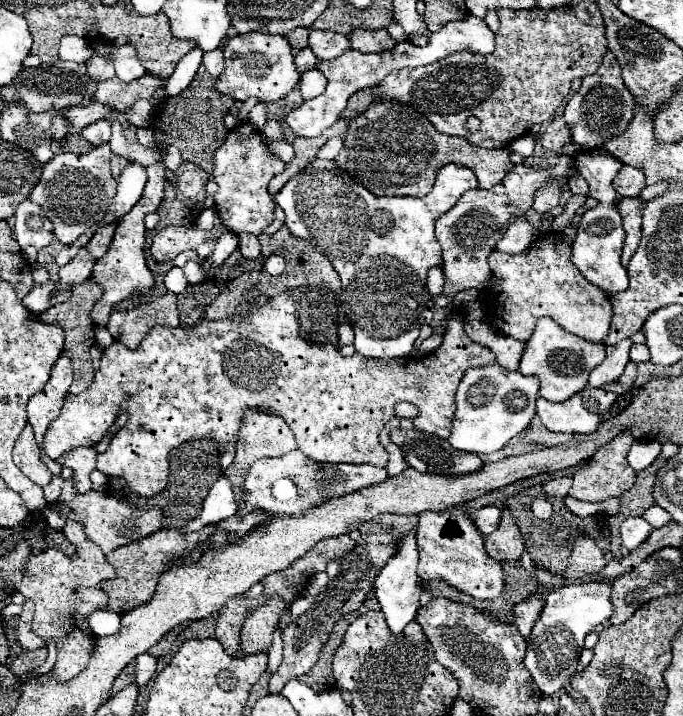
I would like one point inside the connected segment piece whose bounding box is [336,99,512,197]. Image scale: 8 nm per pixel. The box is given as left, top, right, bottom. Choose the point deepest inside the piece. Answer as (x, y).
(394, 150)

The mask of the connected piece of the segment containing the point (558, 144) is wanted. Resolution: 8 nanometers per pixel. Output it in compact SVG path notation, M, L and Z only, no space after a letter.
M556 117L548 129L542 133L542 145L558 155L564 155L564 145L566 143L572 143L572 137L570 137L570 129L566 125L566 121L562 117Z

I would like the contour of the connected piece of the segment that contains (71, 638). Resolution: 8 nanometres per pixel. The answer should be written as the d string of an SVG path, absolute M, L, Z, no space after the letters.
M66 521L62 535L74 547L74 553L66 555L49 548L32 555L24 564L24 578L17 590L34 601L34 631L42 639L56 641L58 659L52 669L54 675L58 675L58 679L72 679L84 671L90 657L90 647L94 647L94 633L90 631L86 617L92 611L106 607L106 593L102 593L96 585L102 580L113 579L116 572L100 547L86 537L82 523Z

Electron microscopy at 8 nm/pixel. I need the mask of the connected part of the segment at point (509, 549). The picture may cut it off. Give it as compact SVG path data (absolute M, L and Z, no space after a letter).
M502 507L498 529L484 539L484 549L496 561L518 561L520 559L522 549L526 549L526 545L524 545L520 529L516 527L516 521L510 509Z

